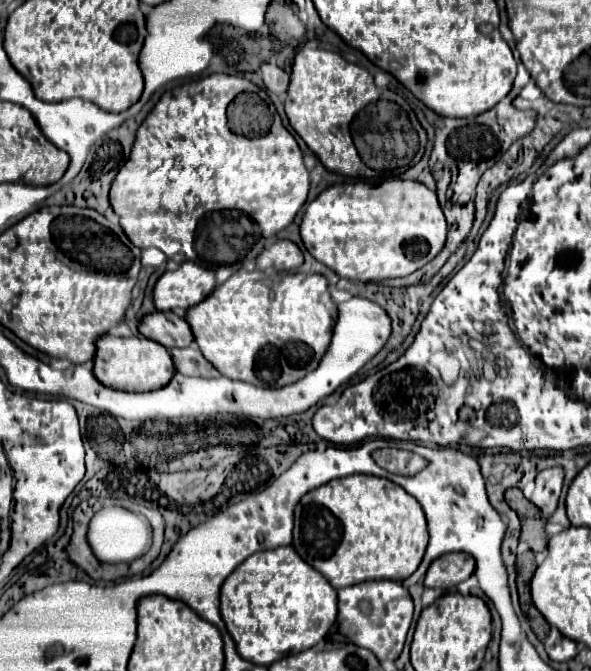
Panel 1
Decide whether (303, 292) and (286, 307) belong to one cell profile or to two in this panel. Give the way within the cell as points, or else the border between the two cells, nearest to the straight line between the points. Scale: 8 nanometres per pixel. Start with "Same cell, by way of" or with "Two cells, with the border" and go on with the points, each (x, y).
Same cell, by way of (293, 301)

